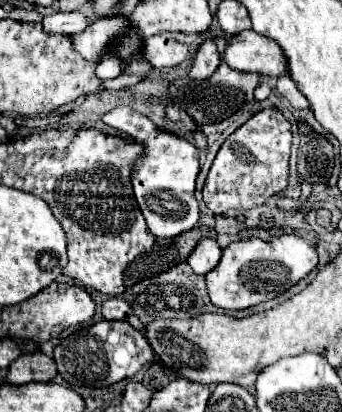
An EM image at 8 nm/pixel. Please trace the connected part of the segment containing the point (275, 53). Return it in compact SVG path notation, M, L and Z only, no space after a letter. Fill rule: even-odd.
M242 31L230 37L222 61L228 63L230 69L242 73L260 73L264 77L280 77L288 73L280 47L254 31Z

